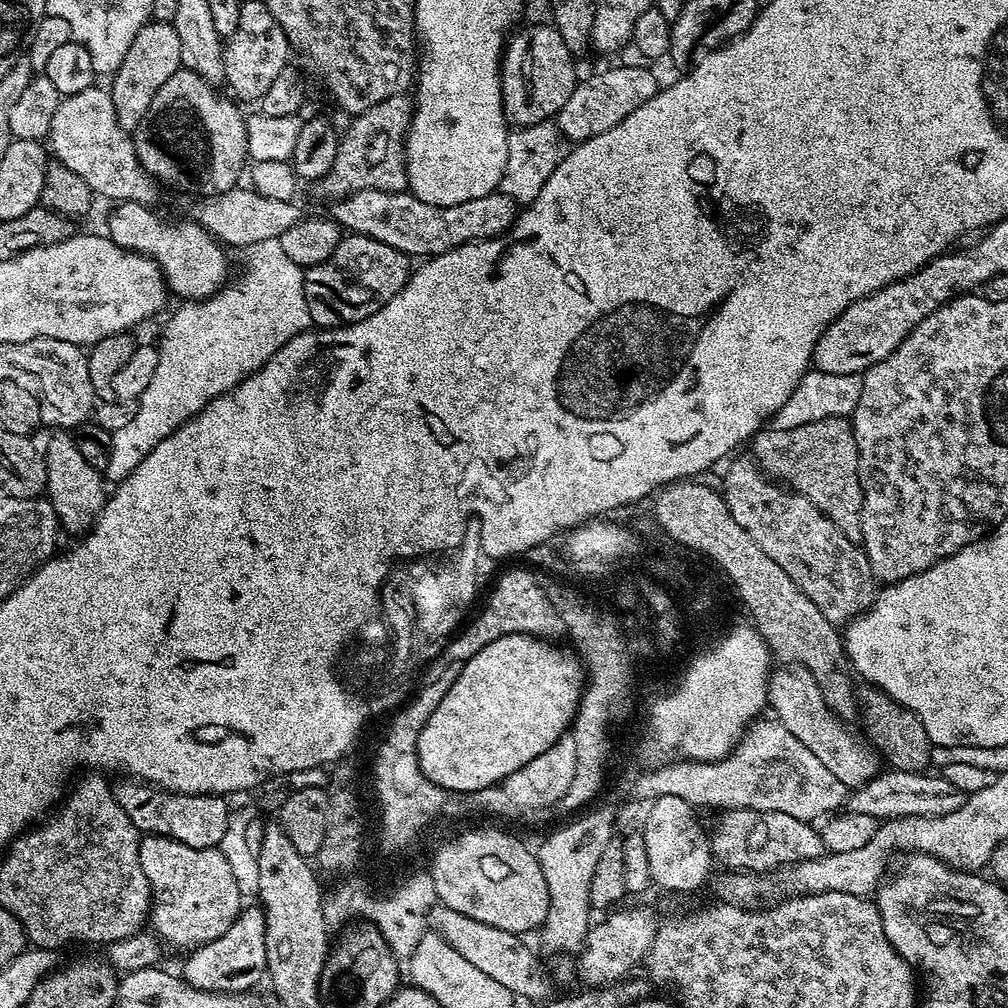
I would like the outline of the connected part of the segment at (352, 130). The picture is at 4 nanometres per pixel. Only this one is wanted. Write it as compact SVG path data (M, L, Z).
M404 94L378 102L378 106L370 106L365 112L355 113L349 119L352 121L348 129L339 137L334 164L326 175L315 181L317 194L327 202L335 202L362 190L405 191L408 178L404 171L402 145L409 119L410 100Z

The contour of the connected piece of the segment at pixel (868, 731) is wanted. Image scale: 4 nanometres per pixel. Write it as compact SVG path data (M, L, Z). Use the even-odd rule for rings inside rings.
M864 686L860 692L860 720L864 723L865 734L863 733L863 735L866 737L867 743L879 753L883 763L889 769L898 772L924 772L929 767L934 745L929 740L922 722L918 722L918 718L910 709L899 704L894 698L887 696L883 690L875 686Z

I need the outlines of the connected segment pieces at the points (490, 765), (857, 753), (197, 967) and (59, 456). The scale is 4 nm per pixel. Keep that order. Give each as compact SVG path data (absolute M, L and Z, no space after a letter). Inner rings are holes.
M515 632L514 634L506 634L502 638L494 638L494 642L482 646L482 650L478 650L478 654L474 654L474 658L463 661L459 665L460 673L451 677L452 685L446 692L445 697L442 698L442 702L435 707L429 721L425 724L425 728L421 730L421 736L418 738L417 758L427 781L446 791L482 790L484 787L496 784L500 780L506 779L508 775L514 774L515 771L526 766L538 755L546 753L546 750L550 750L560 741L561 737L571 729L572 721L576 718L576 711L580 708L580 701L586 687L586 668L575 651L567 648L567 652L566 649L559 648L559 646L561 646L559 643L553 642L551 639L531 636L529 632Z
M780 666L768 677L768 704L770 705L771 715L779 719L838 782L842 782L850 790L864 787L868 781L881 771L882 760L879 755L863 739L855 740L842 725L836 721L836 716L828 712L829 705L824 702L815 702L816 704L796 704L796 672L797 669L792 666Z
M245 907L236 920L218 938L209 944L201 944L184 964L184 983L202 992L248 992L261 979L265 979L266 966L266 918L264 909Z
M56 430L44 445L47 462L46 498L54 506L56 516L60 519L61 527L66 531L80 536L87 533L97 514L104 508L106 492L102 490L104 478L99 469L94 468L86 458L79 453L76 439L67 431Z

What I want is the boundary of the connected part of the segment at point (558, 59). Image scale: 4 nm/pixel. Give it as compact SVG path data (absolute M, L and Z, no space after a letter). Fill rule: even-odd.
M545 22L545 24L536 24L532 28L532 33L527 36L526 33L517 31L515 35L511 37L510 43L507 45L506 51L502 57L502 69L500 72L500 85L502 86L502 102L504 103L504 114L508 117L509 125L523 126L526 124L541 124L548 122L555 117L557 112L562 110L562 106L566 106L566 102L570 98L570 94L574 94L578 83L578 75L576 76L576 64L574 59L574 53L568 44L562 38L562 34L551 23Z

